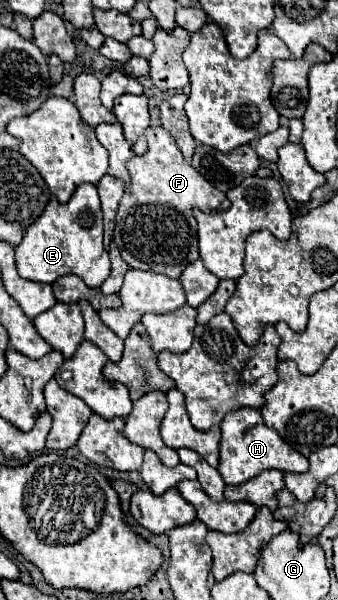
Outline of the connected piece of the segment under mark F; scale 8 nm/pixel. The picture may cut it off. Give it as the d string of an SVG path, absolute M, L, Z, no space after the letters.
M149 126L145 130L149 150L143 156L131 156L127 160L127 170L131 174L131 182L125 188L125 194L121 198L117 220L115 220L115 232L113 242L121 250L121 258L137 270L151 270L161 272L169 278L179 278L187 264L199 260L199 248L197 248L197 220L193 218L193 208L199 208L203 212L207 210L219 210L227 202L225 192L219 192L219 188L211 186L179 152L173 136L161 128L161 126Z

